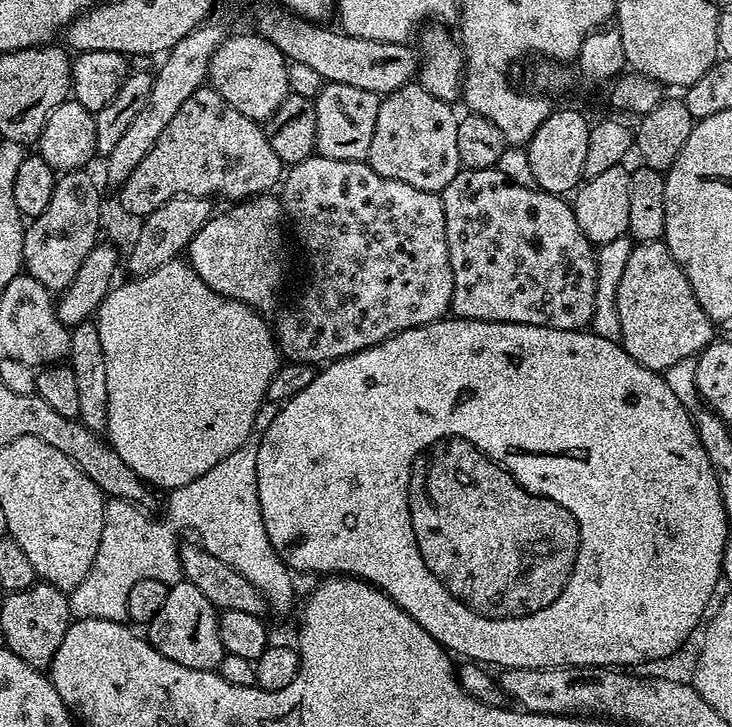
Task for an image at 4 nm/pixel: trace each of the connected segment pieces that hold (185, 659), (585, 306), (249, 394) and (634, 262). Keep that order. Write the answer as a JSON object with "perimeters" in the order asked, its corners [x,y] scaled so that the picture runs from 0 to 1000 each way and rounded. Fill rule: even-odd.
{"perimeters":[[[[250,795],[234,805],[227,817],[227,829],[221,839],[210,845],[208,854],[199,860],[199,879],[232,911],[254,916],[264,926],[284,924],[299,920],[309,900],[301,876],[301,850],[298,838],[280,823],[257,798]]],[[[679,230],[634,231],[607,257],[604,268],[609,294],[609,333],[615,349],[615,371],[620,377],[620,404],[615,425],[619,436],[631,440],[673,440],[678,446],[734,446],[757,454],[798,454],[807,447],[814,398],[814,349],[801,322],[795,322],[790,300],[784,300],[780,279],[770,270],[740,264],[734,257],[704,254],[697,245],[683,238]]],[[[255,356],[234,358],[227,360],[227,366],[216,366],[216,371],[176,387],[176,391],[160,389],[149,400],[128,436],[134,465],[139,465],[139,487],[145,492],[145,542],[148,543],[145,604],[161,624],[161,630],[167,630],[167,635],[172,635],[172,641],[178,641],[183,652],[195,657],[198,666],[213,674],[247,671],[254,669],[254,663],[265,663],[265,657],[276,657],[281,646],[292,646],[292,641],[298,641],[303,630],[320,624],[320,619],[325,619],[325,613],[331,613],[331,608],[336,608],[336,602],[346,598],[347,569],[352,569],[355,557],[365,546],[369,520],[374,520],[377,508],[385,499],[385,491],[378,480],[377,465],[367,442],[365,446],[361,442],[365,439],[340,418],[320,410],[309,410],[287,399],[287,393],[281,393],[281,388],[270,382],[270,377]]],[[[895,330],[887,336],[869,336],[861,356],[855,359],[855,371],[850,376],[850,388],[844,388],[844,437],[850,443],[850,459],[846,472],[877,503],[891,512],[906,514],[921,498],[943,495],[956,488],[975,468],[975,442],[954,421],[948,399],[937,382],[934,370],[915,349],[911,336]]]]}

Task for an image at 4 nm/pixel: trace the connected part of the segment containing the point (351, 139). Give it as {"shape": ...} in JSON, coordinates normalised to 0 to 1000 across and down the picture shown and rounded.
{"shape":[[[444,114],[430,135],[432,209],[445,217],[501,221],[505,212],[505,190],[511,190],[511,173],[516,169],[520,133],[505,124],[489,124],[489,118]]]}

